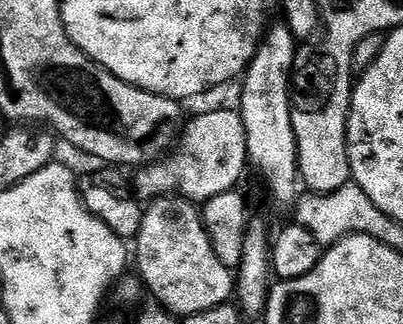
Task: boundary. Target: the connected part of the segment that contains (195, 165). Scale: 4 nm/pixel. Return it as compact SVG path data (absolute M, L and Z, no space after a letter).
M235 109L214 110L187 123L175 150L166 159L137 171L135 191L146 202L176 195L204 204L214 196L235 189L247 166L247 132L241 113Z

